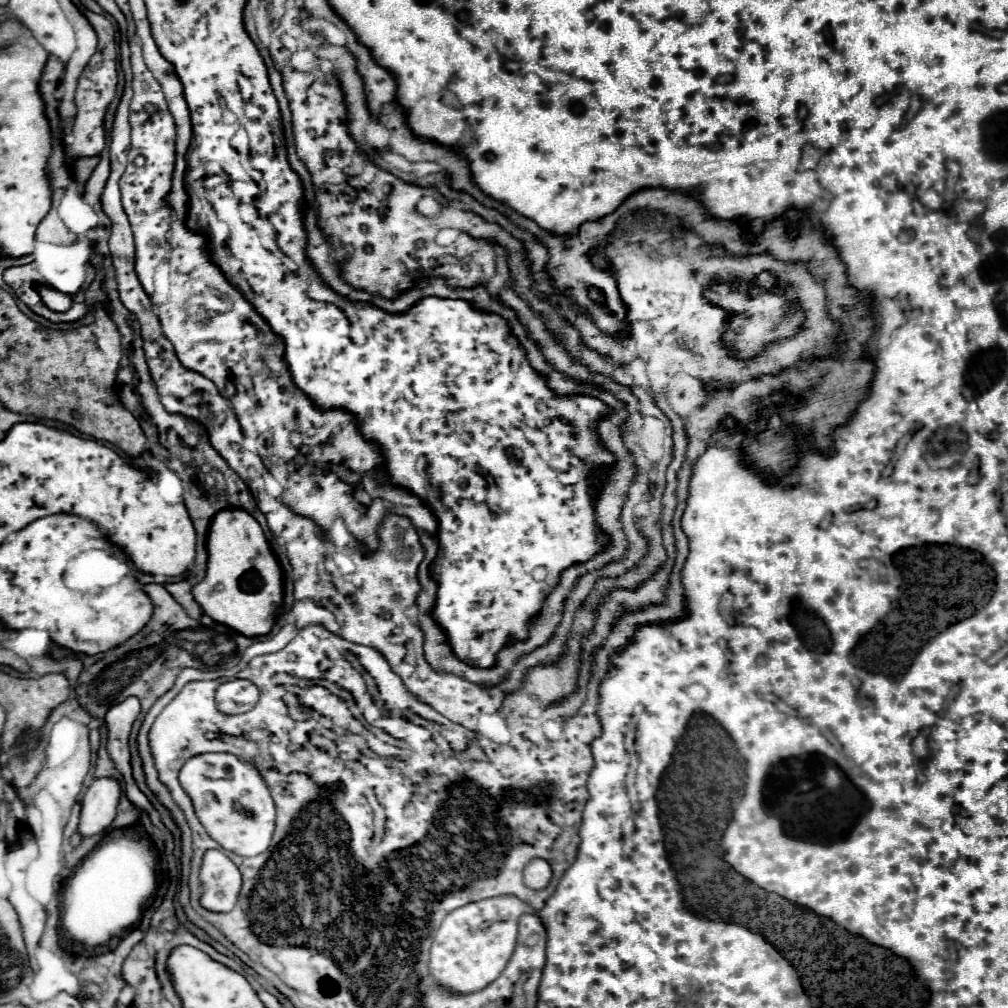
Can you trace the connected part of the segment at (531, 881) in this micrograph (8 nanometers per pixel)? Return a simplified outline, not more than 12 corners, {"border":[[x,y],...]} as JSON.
{"border":[[532,859],[524,869],[524,885],[544,889],[552,869],[544,859]]}

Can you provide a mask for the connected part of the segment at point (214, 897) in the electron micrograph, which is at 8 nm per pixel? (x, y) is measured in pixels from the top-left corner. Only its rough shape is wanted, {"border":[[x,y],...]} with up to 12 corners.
{"border":[[226,853],[202,857],[200,905],[228,913],[242,877]]}

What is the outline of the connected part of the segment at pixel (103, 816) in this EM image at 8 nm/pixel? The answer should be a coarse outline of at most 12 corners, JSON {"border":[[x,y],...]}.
{"border":[[96,779],[80,811],[82,839],[104,833],[118,807],[120,785]]}

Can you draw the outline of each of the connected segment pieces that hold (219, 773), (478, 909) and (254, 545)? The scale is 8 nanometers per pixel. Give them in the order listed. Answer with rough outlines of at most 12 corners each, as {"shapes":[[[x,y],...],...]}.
{"shapes":[[[230,753],[186,761],[178,779],[226,851],[270,847],[274,801]],[[516,897],[468,903],[440,925],[430,971],[452,991],[492,983],[516,946]],[[244,509],[212,519],[192,589],[216,623],[268,635],[282,571]]]}

